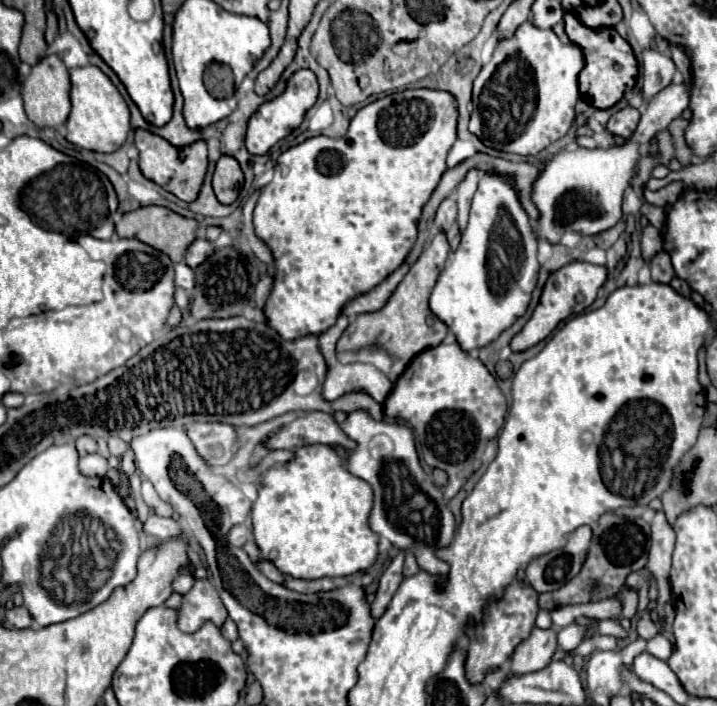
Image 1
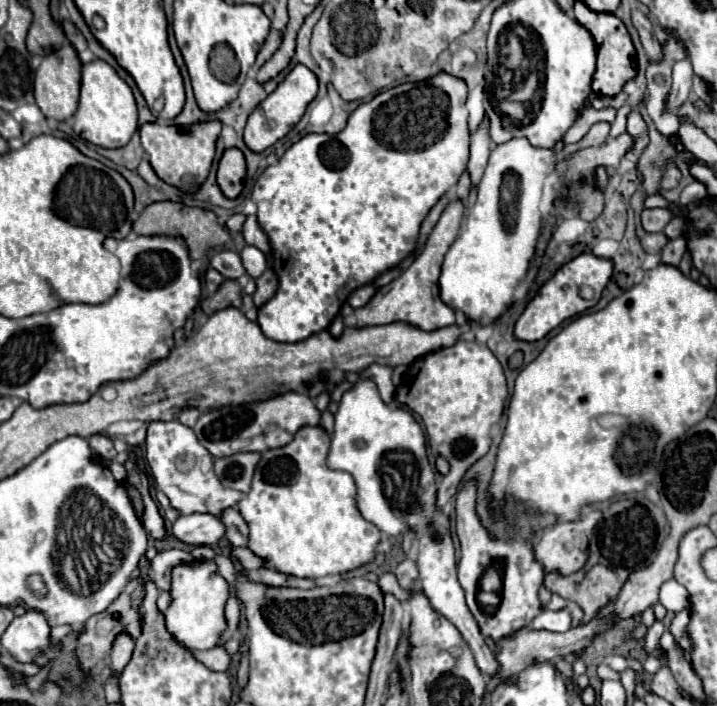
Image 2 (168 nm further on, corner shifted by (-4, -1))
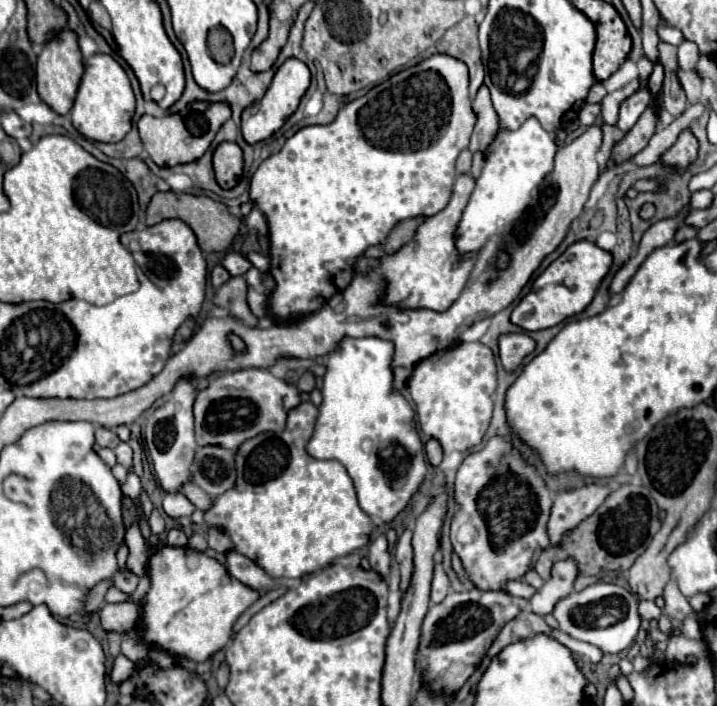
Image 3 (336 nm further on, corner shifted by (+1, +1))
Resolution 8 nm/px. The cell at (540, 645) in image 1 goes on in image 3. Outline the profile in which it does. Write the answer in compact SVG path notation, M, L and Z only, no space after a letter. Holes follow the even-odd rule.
M562 560L560 564L554 564L552 578L548 582L544 582L544 586L530 600L532 612L542 616L542 618L552 614L556 604L562 598L572 594L574 580L576 580L576 564L574 564L574 560Z

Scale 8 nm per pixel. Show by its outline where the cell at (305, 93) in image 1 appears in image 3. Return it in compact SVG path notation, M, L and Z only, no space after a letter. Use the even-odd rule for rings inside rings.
M288 58L278 68L278 72L274 74L272 84L266 90L264 98L254 102L252 106L248 106L242 112L242 136L244 136L244 140L248 144L256 144L260 140L270 138L276 130L280 130L284 126L284 122L296 112L296 108L300 104L300 98L306 94L308 86L310 86L310 70L308 70L308 66L298 58Z

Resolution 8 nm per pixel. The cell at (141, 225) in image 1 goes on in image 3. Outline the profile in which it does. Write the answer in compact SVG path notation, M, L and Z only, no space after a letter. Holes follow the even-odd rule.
M158 192L152 196L148 208L146 208L146 226L154 226L162 220L180 218L186 222L198 240L198 246L202 252L224 252L230 248L234 236L240 230L240 218L228 214L226 206L222 202L214 202L208 196L190 196L190 194L174 194L174 192Z

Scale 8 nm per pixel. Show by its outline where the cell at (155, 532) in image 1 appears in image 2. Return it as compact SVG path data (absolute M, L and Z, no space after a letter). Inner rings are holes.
M189 514L173 524L171 534L191 546L211 546L225 536L225 526L213 514Z

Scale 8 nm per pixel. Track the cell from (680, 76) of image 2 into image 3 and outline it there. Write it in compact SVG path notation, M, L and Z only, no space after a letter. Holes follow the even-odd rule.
M684 40L684 42L678 46L678 68L680 68L680 70L694 70L698 58L700 58L698 48L696 48L696 44L692 44L690 40Z

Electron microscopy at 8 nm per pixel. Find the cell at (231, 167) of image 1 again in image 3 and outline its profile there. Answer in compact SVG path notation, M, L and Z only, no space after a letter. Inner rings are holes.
M222 142L214 150L214 172L220 188L230 190L242 176L242 150L236 142Z

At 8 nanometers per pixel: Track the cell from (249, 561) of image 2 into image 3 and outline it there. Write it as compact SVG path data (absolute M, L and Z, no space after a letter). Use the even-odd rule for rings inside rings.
M210 528L208 530L208 546L216 552L222 552L222 554L234 550L234 544L232 544L230 536L220 528Z

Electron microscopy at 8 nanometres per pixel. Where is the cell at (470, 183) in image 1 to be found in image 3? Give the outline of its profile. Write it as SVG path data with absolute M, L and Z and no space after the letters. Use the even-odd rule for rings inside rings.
M482 86L478 90L478 94L472 102L472 108L474 108L474 116L476 116L476 126L474 126L474 134L472 134L468 150L474 154L474 152L484 152L498 134L498 120L496 120L496 112L492 108L492 102L490 102L488 88Z

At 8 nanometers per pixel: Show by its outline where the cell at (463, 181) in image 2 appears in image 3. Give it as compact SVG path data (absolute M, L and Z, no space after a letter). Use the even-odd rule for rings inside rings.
M464 150L464 152L458 156L456 172L458 172L458 174L468 174L468 172L470 172L470 166L472 166L472 154L470 154L468 150Z

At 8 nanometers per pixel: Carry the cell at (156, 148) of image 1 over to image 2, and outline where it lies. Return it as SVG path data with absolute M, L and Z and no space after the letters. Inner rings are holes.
M209 120L209 122L197 122L191 126L191 130L173 126L173 124L161 124L161 122L149 122L139 128L143 148L148 155L149 162L157 176L165 180L167 184L173 184L181 188L183 192L195 192L207 178L213 156L215 156L215 142L221 132L221 122L219 120Z

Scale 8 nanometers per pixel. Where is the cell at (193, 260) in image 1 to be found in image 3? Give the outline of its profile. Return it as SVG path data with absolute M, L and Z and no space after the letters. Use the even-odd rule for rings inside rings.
M228 252L224 258L222 258L222 266L230 272L230 276L242 276L246 274L246 270L252 266L242 254L236 254L236 252Z

